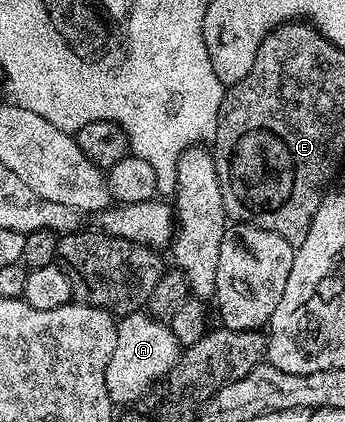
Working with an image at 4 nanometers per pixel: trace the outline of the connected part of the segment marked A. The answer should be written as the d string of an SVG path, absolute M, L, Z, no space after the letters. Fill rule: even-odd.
M131 312L118 322L116 348L106 369L106 387L111 403L126 406L134 402L153 382L161 383L178 363L180 347L176 336L165 321L157 322L146 312Z

